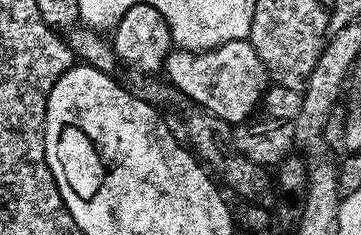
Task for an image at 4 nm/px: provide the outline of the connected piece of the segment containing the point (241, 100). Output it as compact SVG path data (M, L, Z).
M248 39L193 53L177 48L168 54L166 77L177 94L185 93L191 104L229 123L247 121L253 116L270 88L268 69Z

